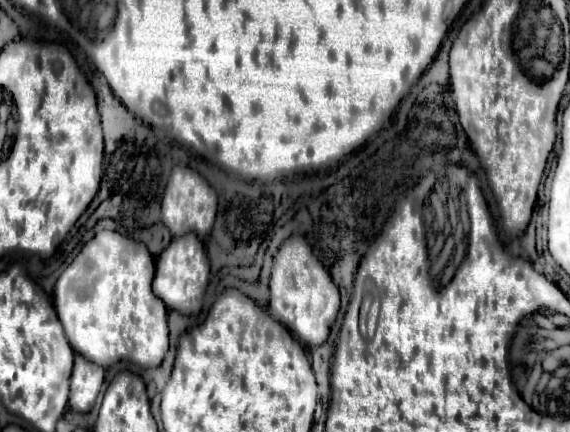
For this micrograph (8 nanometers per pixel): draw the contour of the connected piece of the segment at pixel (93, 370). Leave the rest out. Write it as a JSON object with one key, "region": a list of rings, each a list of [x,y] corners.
{"region":[[[75,354],[75,366],[71,374],[71,394],[69,406],[77,412],[89,412],[95,406],[95,400],[101,392],[105,370],[81,354]]]}

